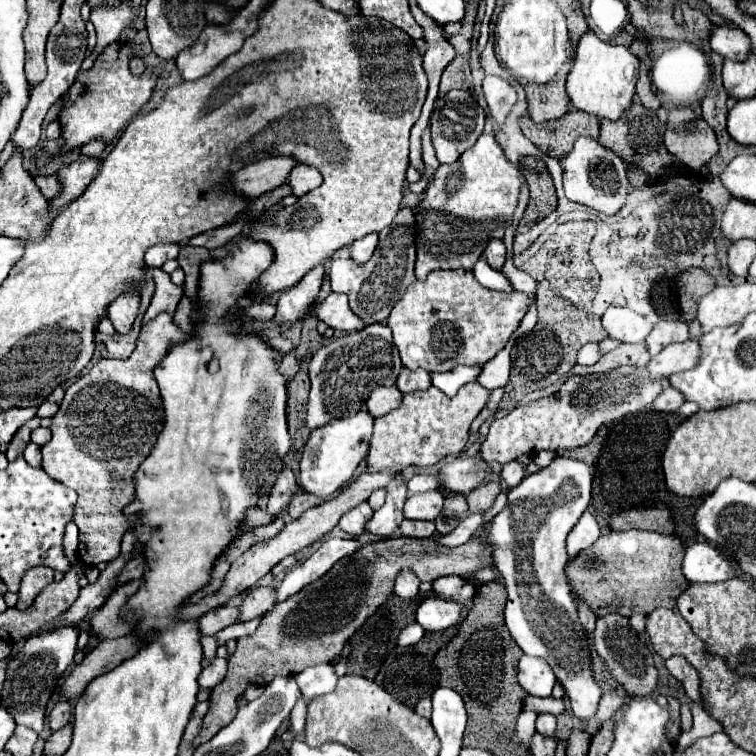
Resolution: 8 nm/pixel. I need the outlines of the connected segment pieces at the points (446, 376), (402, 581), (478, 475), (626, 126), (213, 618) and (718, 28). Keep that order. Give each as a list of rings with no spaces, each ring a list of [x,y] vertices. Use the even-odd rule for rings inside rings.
[[[456,367],[452,371],[446,371],[446,373],[432,373],[432,385],[438,387],[442,393],[446,393],[448,397],[454,397],[456,391],[466,385],[466,383],[472,383],[476,381],[478,373],[482,371],[482,367]]]
[[[400,571],[396,575],[396,585],[394,585],[394,593],[400,597],[400,599],[412,599],[416,597],[418,593],[418,587],[420,587],[420,581],[418,577],[414,575],[414,571]]]
[[[458,457],[438,471],[442,477],[440,485],[462,495],[468,495],[482,481],[486,481],[488,473],[490,465],[486,465],[486,461],[480,457]]]
[[[634,103],[622,119],[618,121],[608,121],[602,119],[600,121],[600,143],[614,151],[620,159],[636,165],[638,169],[646,171],[650,177],[660,177],[662,171],[666,167],[670,167],[674,163],[674,157],[666,151],[664,143],[662,143],[662,135],[664,135],[664,125],[660,123],[658,115],[646,107],[642,107],[640,103]]]
[[[216,607],[210,609],[206,615],[200,617],[200,631],[202,635],[216,635],[218,631],[238,623],[238,607]]]
[[[714,25],[710,33],[710,45],[712,51],[734,61],[736,59],[742,61],[750,53],[748,35],[744,35],[738,27],[730,27],[730,25]]]

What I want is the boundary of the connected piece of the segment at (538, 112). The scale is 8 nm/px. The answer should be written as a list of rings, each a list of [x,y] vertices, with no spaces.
[[[518,79],[528,95],[528,105],[530,105],[530,117],[534,123],[546,123],[560,119],[570,111],[570,99],[564,89],[564,79],[554,79],[546,85],[536,85],[536,83],[526,83]]]

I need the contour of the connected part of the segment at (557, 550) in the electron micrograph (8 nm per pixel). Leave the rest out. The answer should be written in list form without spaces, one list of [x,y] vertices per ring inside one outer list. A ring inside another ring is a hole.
[[[556,457],[546,469],[528,475],[518,487],[510,489],[508,493],[508,505],[504,507],[502,513],[498,513],[488,529],[488,543],[494,545],[494,563],[500,575],[504,577],[506,591],[508,591],[508,603],[506,603],[506,625],[510,629],[510,635],[514,641],[522,647],[526,655],[536,655],[542,657],[554,671],[556,681],[564,687],[566,697],[570,699],[570,707],[574,715],[584,721],[584,731],[588,735],[598,733],[596,725],[596,711],[598,711],[598,701],[604,693],[602,685],[594,679],[592,675],[592,659],[590,659],[590,647],[588,647],[588,637],[584,627],[578,621],[578,611],[576,611],[576,599],[572,595],[570,583],[564,575],[566,563],[568,563],[568,553],[566,553],[566,535],[570,529],[576,525],[576,521],[582,517],[590,503],[590,491],[592,491],[592,469],[576,459],[568,457]]]

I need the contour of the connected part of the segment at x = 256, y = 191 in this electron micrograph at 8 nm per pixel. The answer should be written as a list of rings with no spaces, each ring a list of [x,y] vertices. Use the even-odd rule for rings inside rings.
[[[278,155],[278,157],[268,157],[262,161],[256,161],[232,177],[234,191],[244,193],[248,197],[258,197],[262,193],[268,193],[280,185],[286,183],[290,171],[298,165],[298,161]]]

